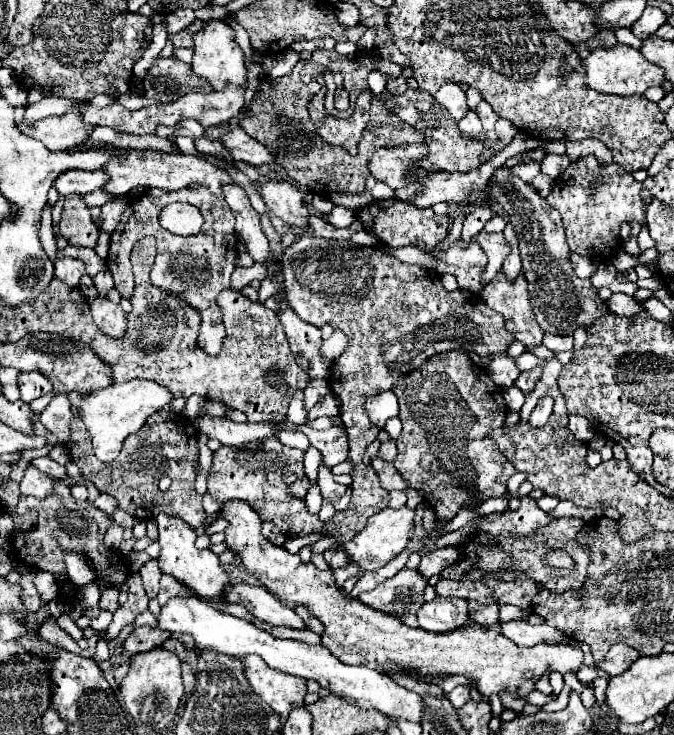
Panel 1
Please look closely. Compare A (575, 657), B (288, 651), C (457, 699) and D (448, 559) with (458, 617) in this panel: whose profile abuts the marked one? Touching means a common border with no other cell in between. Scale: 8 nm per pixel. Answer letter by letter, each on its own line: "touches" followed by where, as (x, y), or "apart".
A: touches (447, 631)
B: apart
C: apart
D: apart

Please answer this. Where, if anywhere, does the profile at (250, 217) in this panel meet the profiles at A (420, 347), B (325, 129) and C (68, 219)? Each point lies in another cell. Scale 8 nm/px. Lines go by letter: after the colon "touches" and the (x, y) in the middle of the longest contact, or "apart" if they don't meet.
A: touches (279, 265)
B: apart
C: apart

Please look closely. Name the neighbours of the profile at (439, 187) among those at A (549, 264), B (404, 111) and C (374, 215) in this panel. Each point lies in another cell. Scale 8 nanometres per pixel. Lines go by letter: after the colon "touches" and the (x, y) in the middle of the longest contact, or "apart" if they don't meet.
A: touches (492, 172)
B: touches (463, 171)
C: touches (420, 206)

